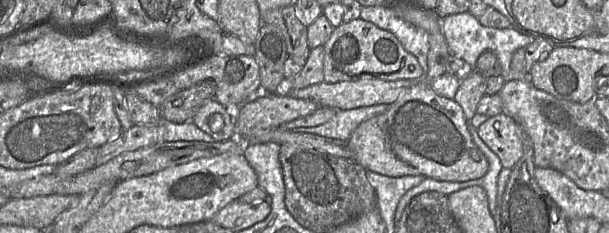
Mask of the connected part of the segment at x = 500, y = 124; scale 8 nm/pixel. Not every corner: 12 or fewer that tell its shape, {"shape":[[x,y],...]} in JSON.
{"shape":[[502,112],[477,133],[511,169],[522,157],[521,128]]}

